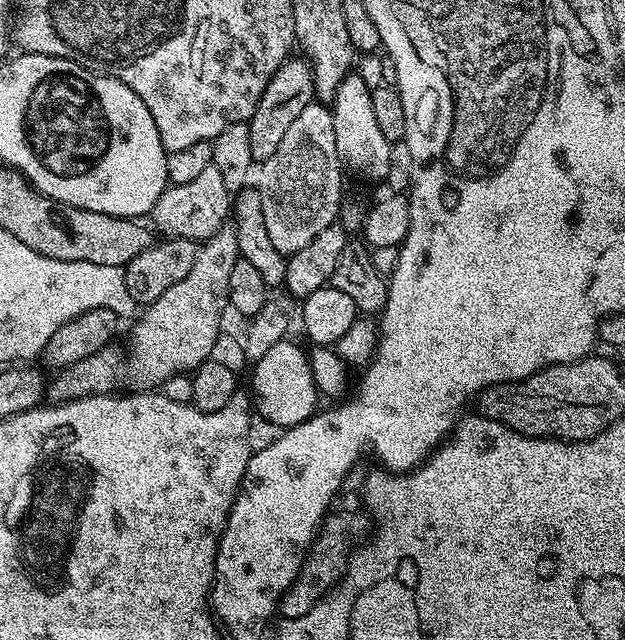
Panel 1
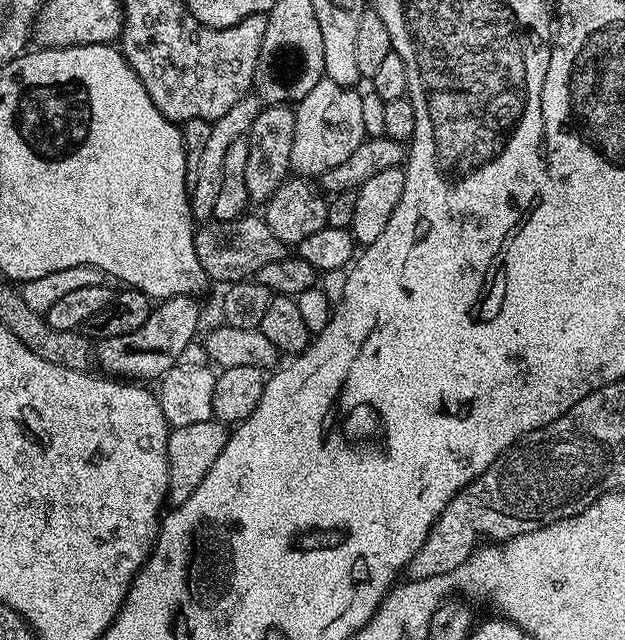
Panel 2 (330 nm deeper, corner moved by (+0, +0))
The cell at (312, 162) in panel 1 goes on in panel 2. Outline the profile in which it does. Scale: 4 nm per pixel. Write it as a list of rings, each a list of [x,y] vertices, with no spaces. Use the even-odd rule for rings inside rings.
[[[323,78],[295,105],[294,146],[290,149],[291,171],[304,178],[319,178],[328,168],[336,167],[354,153],[366,137],[362,126],[362,95],[355,87],[347,88]]]

